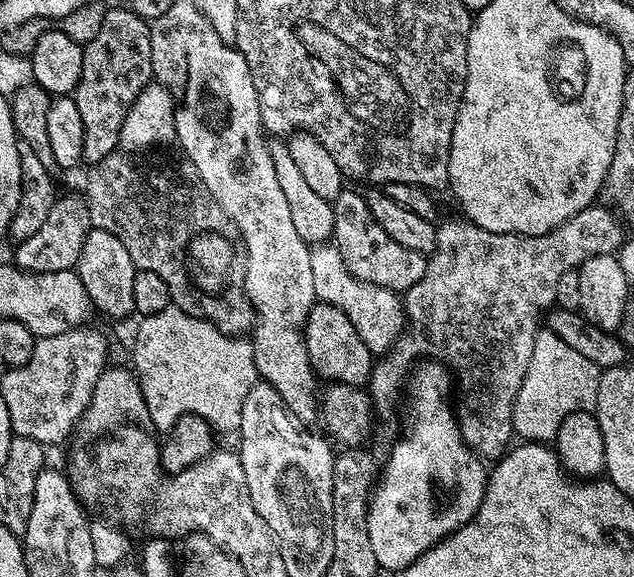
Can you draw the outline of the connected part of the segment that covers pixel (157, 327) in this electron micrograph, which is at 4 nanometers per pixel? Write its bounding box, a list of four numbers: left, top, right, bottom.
[131,305,257,433]

